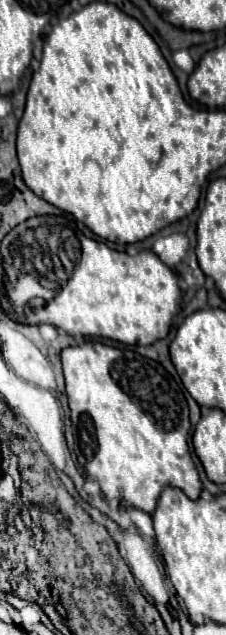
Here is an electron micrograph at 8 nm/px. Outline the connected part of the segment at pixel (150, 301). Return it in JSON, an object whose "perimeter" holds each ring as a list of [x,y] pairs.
{"perimeter":[[[82,233],[78,241],[80,259],[72,271],[72,279],[42,309],[32,311],[26,323],[48,323],[68,335],[102,337],[124,345],[150,345],[164,339],[180,301],[176,273],[160,263],[152,251],[130,257]]]}

